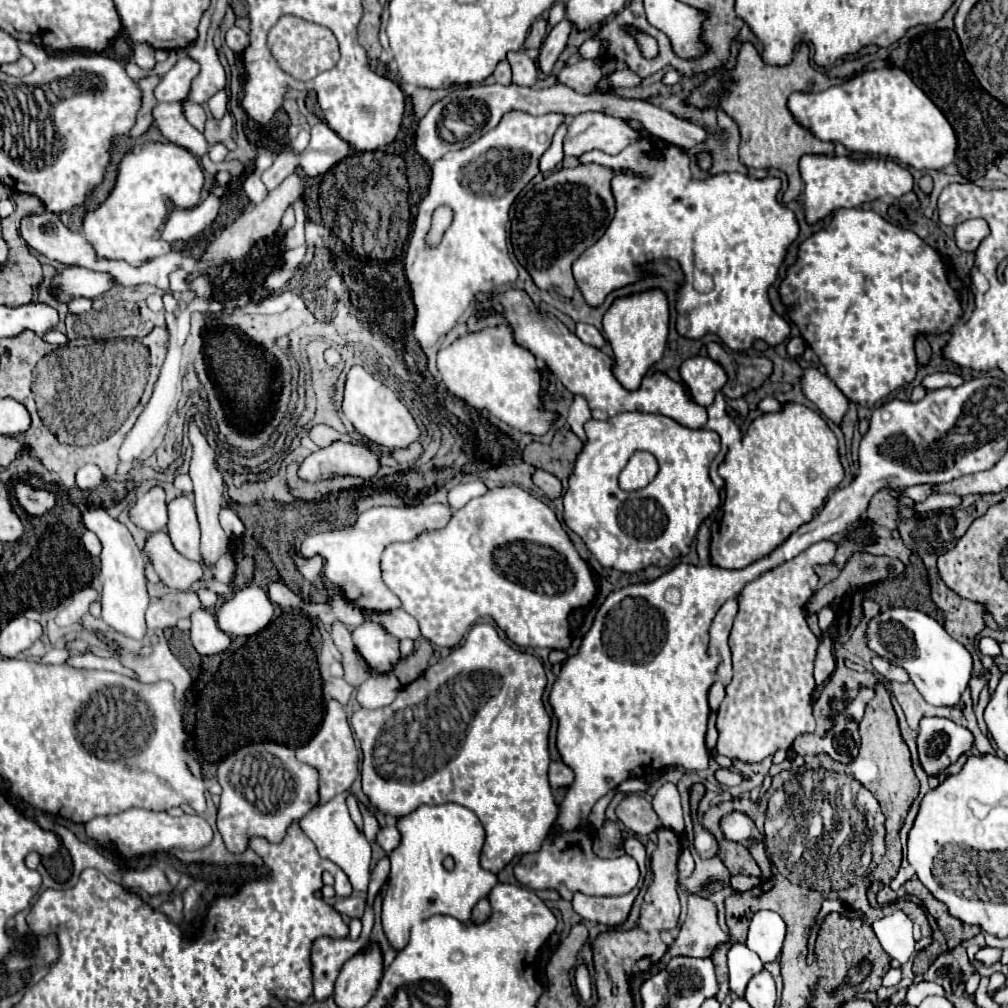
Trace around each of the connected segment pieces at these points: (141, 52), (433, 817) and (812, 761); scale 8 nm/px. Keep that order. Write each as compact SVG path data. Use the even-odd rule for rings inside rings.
M146 43L134 45L134 55L132 57L134 57L136 65L142 67L142 69L146 69L146 71L150 71L156 65L156 61L154 61L154 49L150 45L146 45Z
M444 803L444 805L422 805L414 813L398 819L398 829L402 833L402 843L390 853L390 881L386 895L382 899L382 929L388 939L388 945L396 951L406 947L410 927L422 919L428 919L430 915L450 915L458 921L468 921L472 907L478 903L478 899L488 897L490 889L498 883L496 875L480 867L480 851L484 845L484 827L478 821L478 817L458 805L458 803ZM444 857L454 859L454 869L444 869L442 861Z
M819 754L813 758L810 758L808 761L806 761L806 766L807 768L815 769L816 765L819 767L822 767L826 770L831 770L832 771L840 771L840 763L837 761L832 760L828 755L826 754Z

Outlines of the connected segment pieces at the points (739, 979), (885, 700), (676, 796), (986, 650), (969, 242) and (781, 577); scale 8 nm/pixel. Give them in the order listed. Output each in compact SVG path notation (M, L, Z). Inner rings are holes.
M734 943L728 951L728 971L730 971L730 979L728 979L728 985L730 985L730 991L744 999L744 991L746 991L746 983L758 975L758 971L762 971L764 963L760 961L760 957L750 951L746 945L740 945L740 943Z
M874 685L874 689L876 689L876 697L866 705L864 723L860 725L860 739L862 739L860 753L852 763L845 766L849 769L850 775L856 781L860 781L880 801L882 813L886 815L886 853L882 857L882 863L872 871L872 879L892 881L902 861L902 847L900 847L898 831L910 809L910 803L918 795L918 779L912 769L910 751L900 737L898 717L892 709L890 695L880 685Z
M664 783L654 799L652 799L654 811L660 815L660 819L664 821L666 827L670 827L674 833L682 833L682 809L680 809L680 793L678 791L670 791L670 783Z
M984 637L984 639L980 639L980 651L982 651L984 655L996 657L996 655L1000 655L1000 645L998 645L994 639Z
M968 219L954 227L956 231L956 245L962 251L976 251L980 241L990 233L988 223L984 219Z
M828 540L810 545L794 559L760 575L740 591L738 613L734 619L734 627L730 631L734 677L726 687L726 697L718 709L718 719L716 719L716 729L718 729L716 749L720 751L720 755L744 763L760 763L766 757L772 757L778 749L788 749L798 735L814 733L816 723L812 717L812 691L816 685L814 685L812 671L814 671L818 637L810 631L806 623L804 605L812 597L814 585L818 583L814 565L832 561L832 552L836 550L836 543Z

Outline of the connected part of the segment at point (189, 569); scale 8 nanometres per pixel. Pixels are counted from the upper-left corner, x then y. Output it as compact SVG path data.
M156 533L146 541L146 555L152 559L160 581L172 591L192 591L192 585L200 579L202 569L198 563L182 557L166 533Z

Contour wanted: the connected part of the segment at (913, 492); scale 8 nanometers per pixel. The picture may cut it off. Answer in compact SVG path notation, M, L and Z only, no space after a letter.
M916 485L916 487L906 487L906 489L894 489L894 491L916 501L916 503L920 503L934 493L934 485Z

